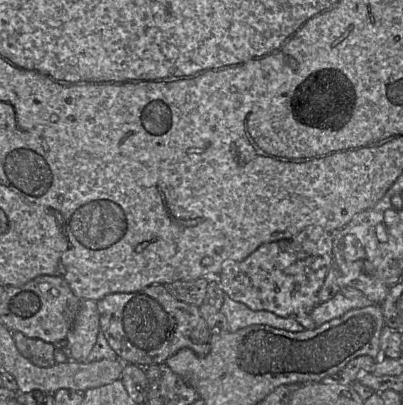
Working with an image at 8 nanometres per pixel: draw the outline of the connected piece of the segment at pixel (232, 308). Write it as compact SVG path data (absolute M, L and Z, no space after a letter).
M226 294L221 312L224 314L227 332L235 333L251 325L267 325L289 332L305 330L293 317L283 318L269 311L253 311L246 305L233 301Z

